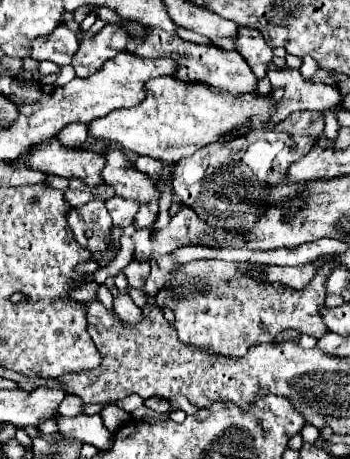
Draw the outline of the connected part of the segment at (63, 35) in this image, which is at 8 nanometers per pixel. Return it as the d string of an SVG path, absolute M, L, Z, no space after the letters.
M64 24L56 26L54 32L50 32L48 36L36 38L32 42L32 58L42 62L42 60L50 60L58 66L66 66L72 62L72 56L78 52L78 34L70 32Z

